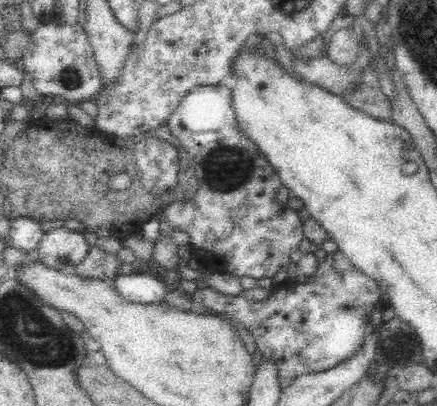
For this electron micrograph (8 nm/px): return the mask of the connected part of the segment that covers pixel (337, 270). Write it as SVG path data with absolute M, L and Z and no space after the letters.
M336 251L327 254L324 260L319 259L314 274L277 286L270 296L260 302L250 302L245 294L225 295L210 287L197 288L191 294L191 300L208 307L213 314L239 317L254 337L261 358L271 360L276 365L280 388L284 390L300 375L328 370L354 356L372 330L372 314L375 308L382 305L382 293L376 280L368 278L342 252Z

